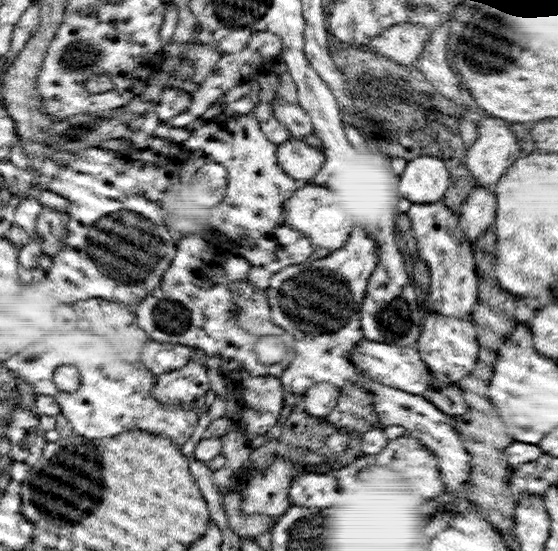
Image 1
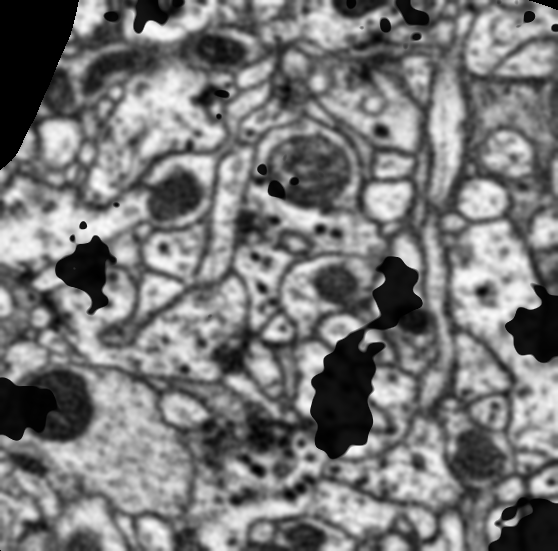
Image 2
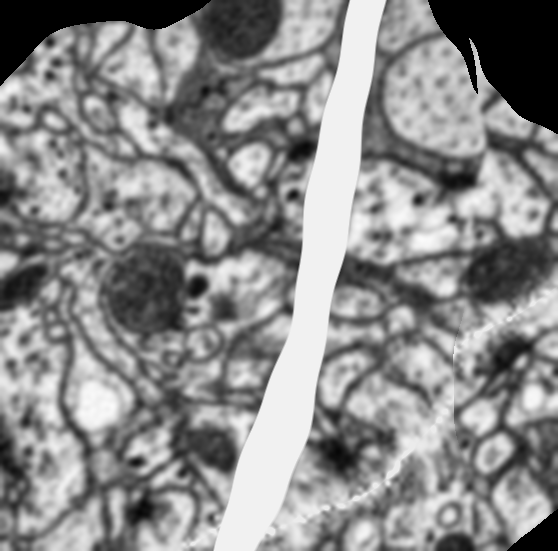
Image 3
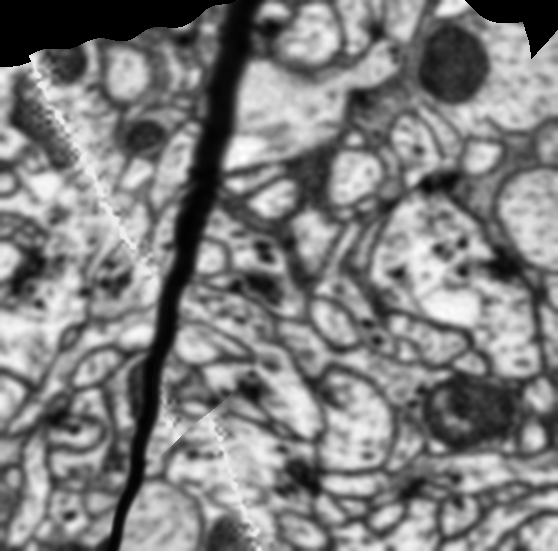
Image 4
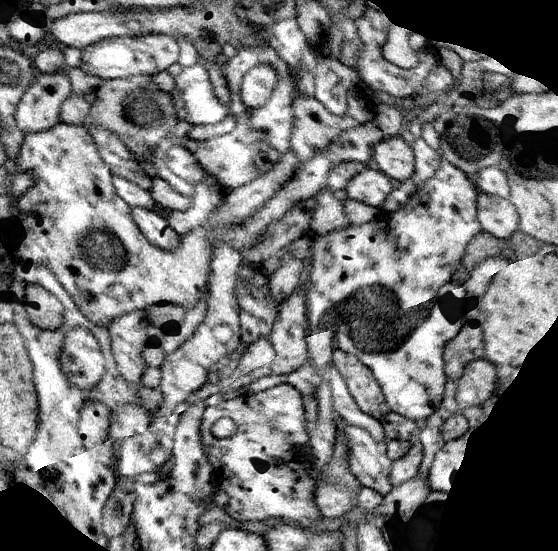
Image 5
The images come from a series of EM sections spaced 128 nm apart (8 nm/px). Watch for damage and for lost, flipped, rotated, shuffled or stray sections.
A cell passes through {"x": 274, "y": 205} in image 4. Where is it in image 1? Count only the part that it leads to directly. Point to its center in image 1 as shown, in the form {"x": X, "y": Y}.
{"x": 323, "y": 215}

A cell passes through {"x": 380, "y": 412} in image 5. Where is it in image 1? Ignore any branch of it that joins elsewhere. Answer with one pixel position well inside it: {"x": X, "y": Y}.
{"x": 451, "y": 348}

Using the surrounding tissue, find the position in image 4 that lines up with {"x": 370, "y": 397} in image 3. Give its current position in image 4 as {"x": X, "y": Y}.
{"x": 269, "y": 370}

